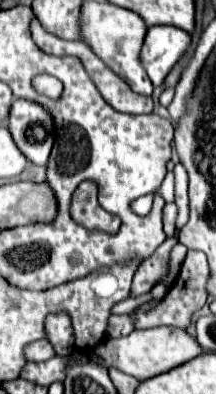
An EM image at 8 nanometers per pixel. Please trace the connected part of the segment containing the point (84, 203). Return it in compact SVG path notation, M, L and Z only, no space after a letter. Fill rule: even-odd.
M83 181L77 191L73 193L71 201L71 217L83 225L83 227L93 227L99 231L111 231L115 233L121 225L121 219L103 211L101 205L97 203L97 183L95 181Z

